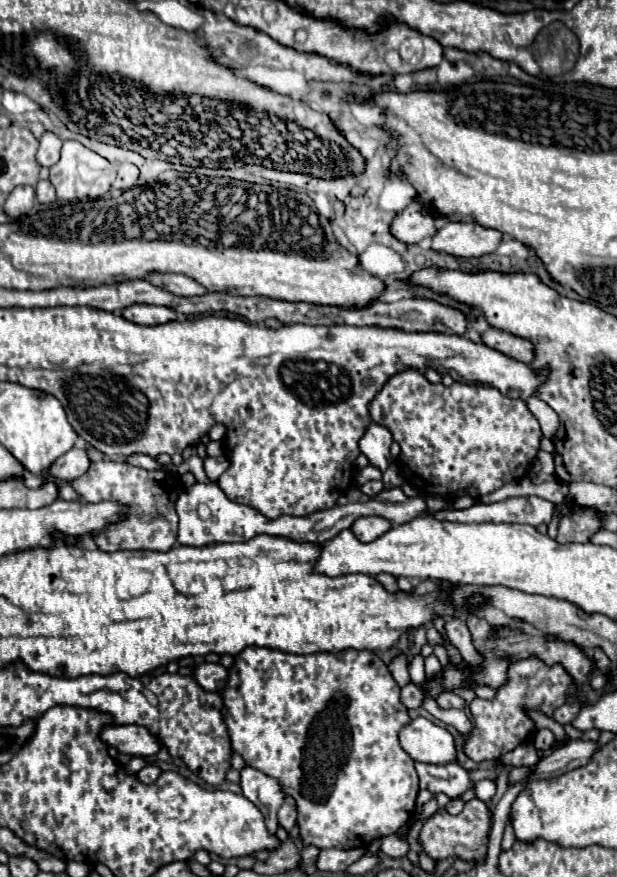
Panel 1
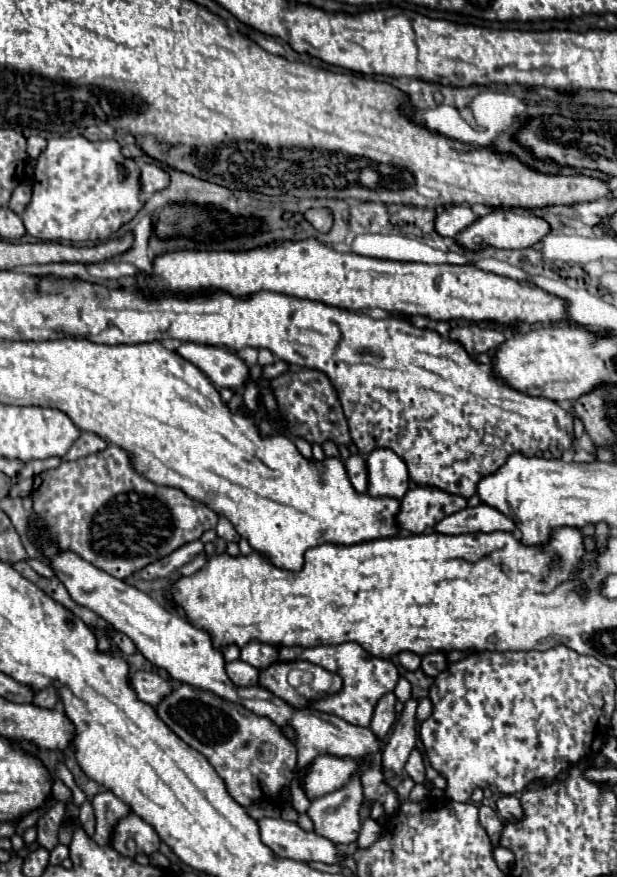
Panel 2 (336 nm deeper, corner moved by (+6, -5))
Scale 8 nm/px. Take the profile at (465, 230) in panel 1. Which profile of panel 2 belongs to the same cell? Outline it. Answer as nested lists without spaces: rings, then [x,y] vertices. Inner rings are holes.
[[[514,209],[494,211],[474,225],[464,229],[458,235],[458,243],[470,251],[480,247],[496,247],[496,249],[526,249],[542,241],[550,233],[550,225],[546,219],[536,215],[520,215]],[[474,237],[482,237],[482,245],[474,241]]]

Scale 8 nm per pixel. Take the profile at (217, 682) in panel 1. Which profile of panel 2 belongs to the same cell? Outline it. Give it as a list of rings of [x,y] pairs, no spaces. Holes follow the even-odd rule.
[[[230,661],[226,663],[226,671],[228,671],[228,677],[234,681],[234,685],[240,685],[240,687],[250,687],[250,685],[256,685],[258,683],[258,669],[244,663],[244,661]]]

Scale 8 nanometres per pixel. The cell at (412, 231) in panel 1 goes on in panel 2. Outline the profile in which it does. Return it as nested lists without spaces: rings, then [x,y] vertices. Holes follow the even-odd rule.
[[[450,205],[436,217],[436,231],[442,237],[456,237],[460,231],[470,227],[470,223],[478,221],[480,217],[472,211],[472,207],[464,205]]]

